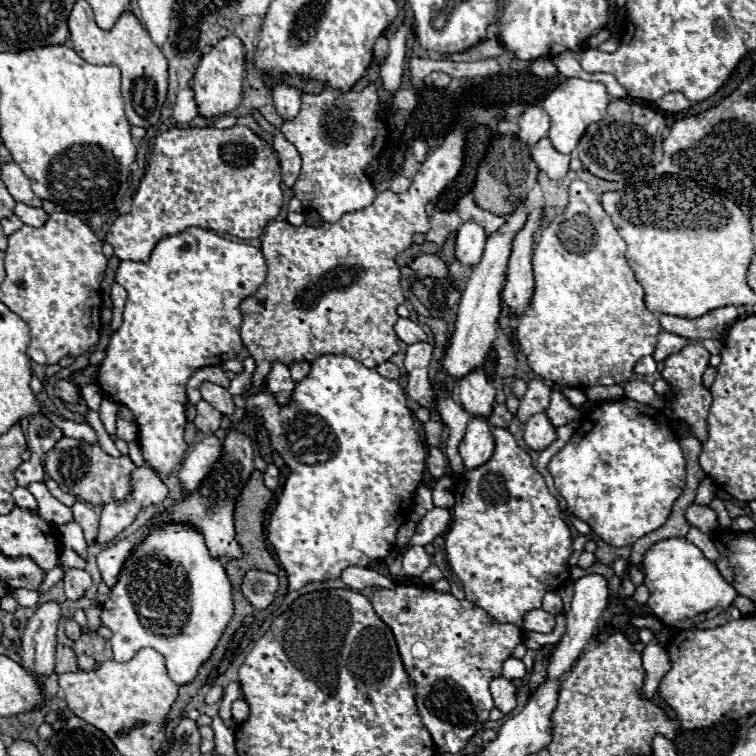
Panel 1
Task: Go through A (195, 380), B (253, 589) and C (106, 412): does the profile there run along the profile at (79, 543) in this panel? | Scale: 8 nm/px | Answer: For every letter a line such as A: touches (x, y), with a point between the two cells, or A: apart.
A: apart
B: apart
C: apart

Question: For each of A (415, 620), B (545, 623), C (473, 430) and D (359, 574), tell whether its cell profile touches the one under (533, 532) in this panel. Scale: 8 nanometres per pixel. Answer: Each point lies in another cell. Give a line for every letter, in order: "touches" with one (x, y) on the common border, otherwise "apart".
A: touches (492, 615)
B: touches (526, 613)
C: touches (491, 454)
D: apart

